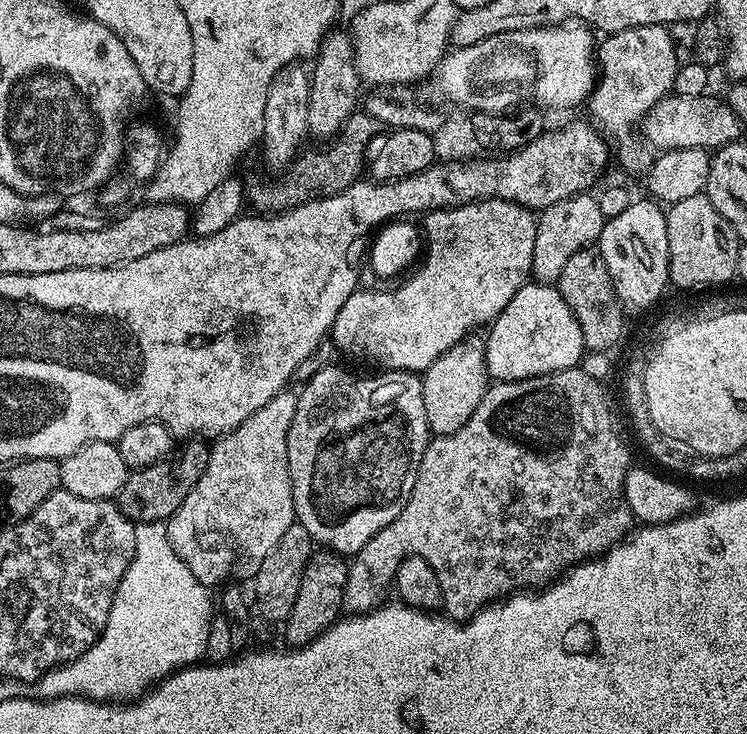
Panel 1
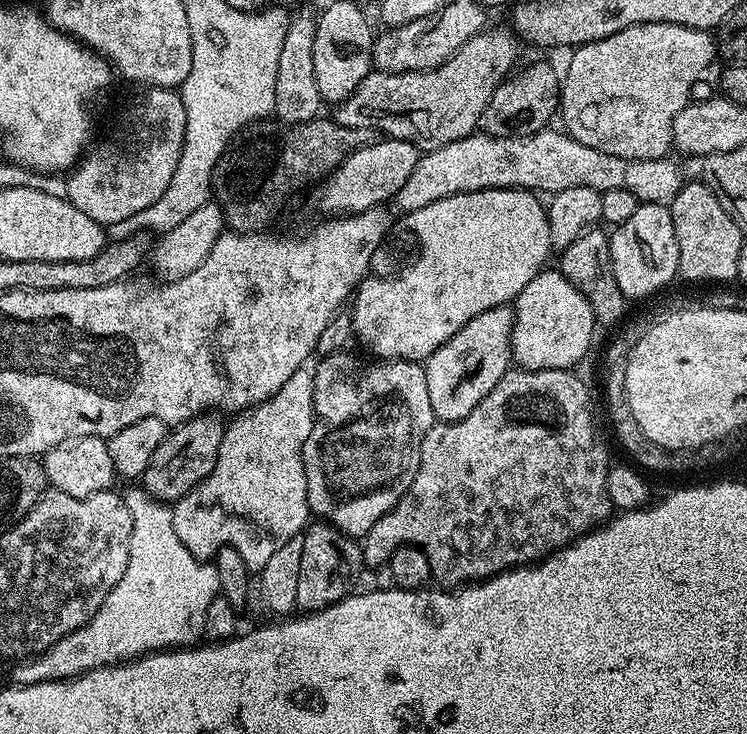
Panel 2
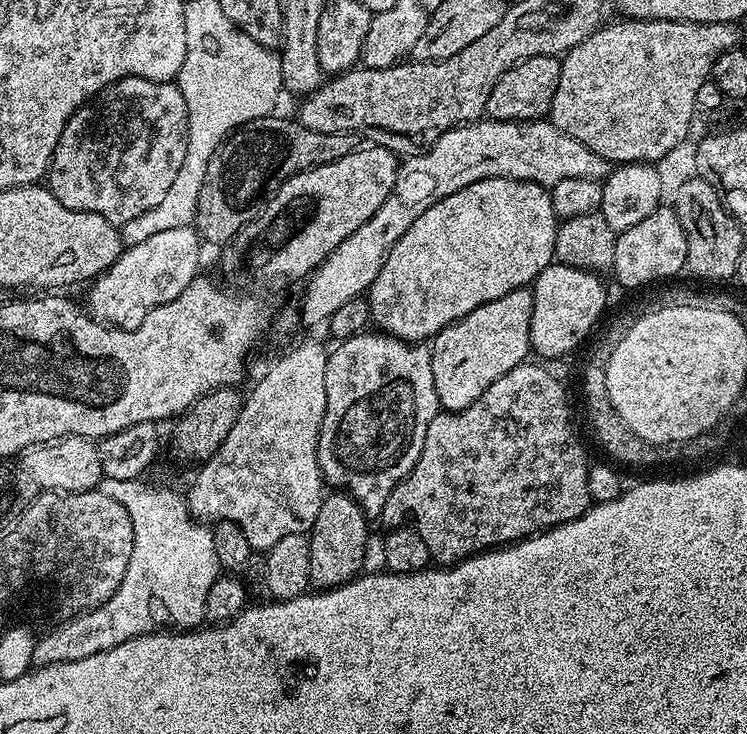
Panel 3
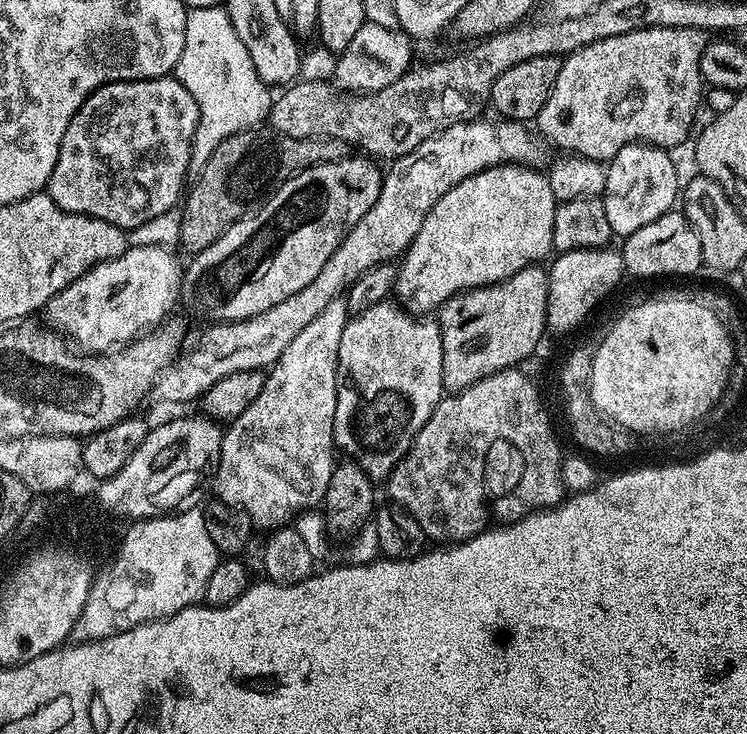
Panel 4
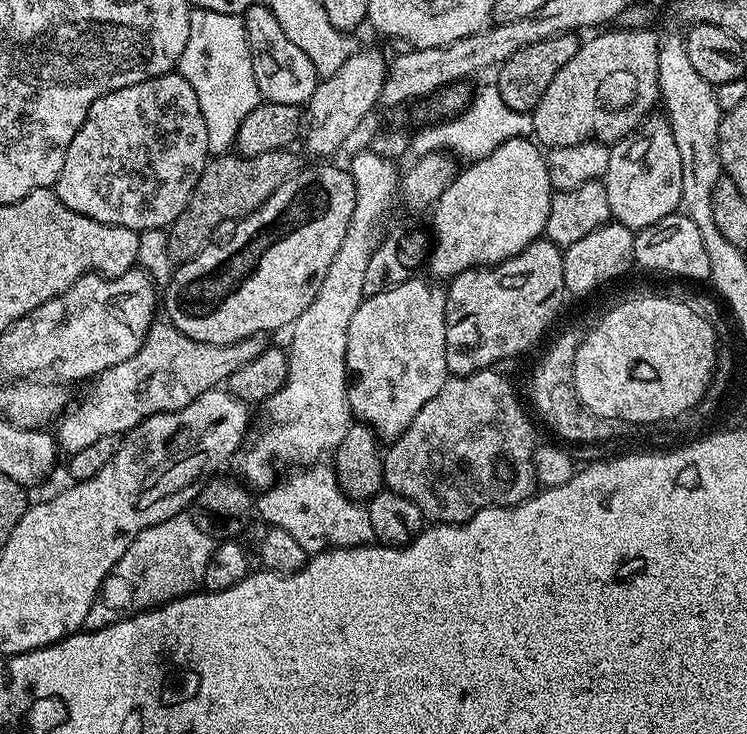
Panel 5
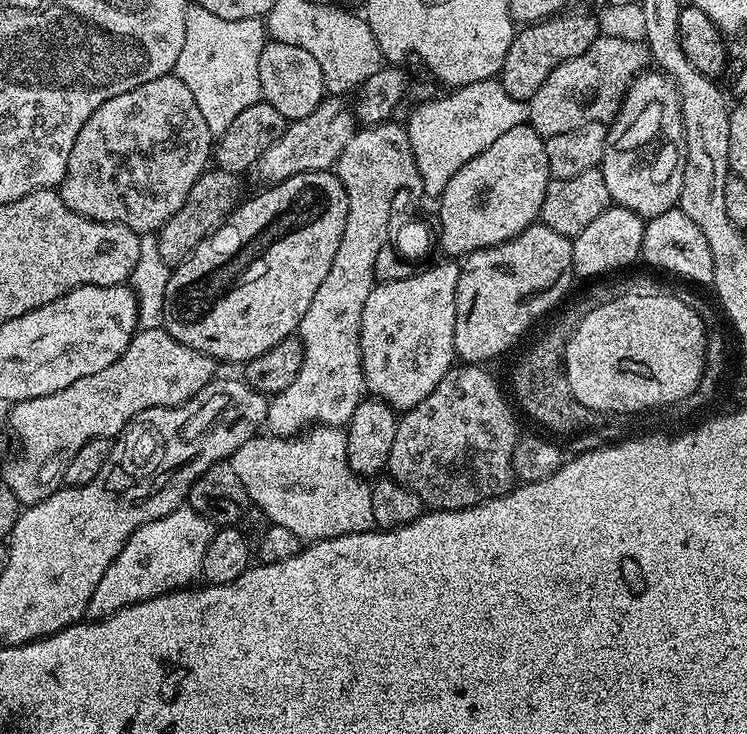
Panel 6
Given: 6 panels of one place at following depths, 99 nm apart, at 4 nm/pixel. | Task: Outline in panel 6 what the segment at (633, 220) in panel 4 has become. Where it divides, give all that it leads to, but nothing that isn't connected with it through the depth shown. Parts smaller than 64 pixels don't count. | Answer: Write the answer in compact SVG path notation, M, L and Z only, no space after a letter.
M648 70L632 81L624 95L624 103L628 106L644 104L644 109L625 128L611 133L599 169L606 178L606 190L610 190L612 204L650 221L677 207L682 194L684 123L680 98L667 76Z

